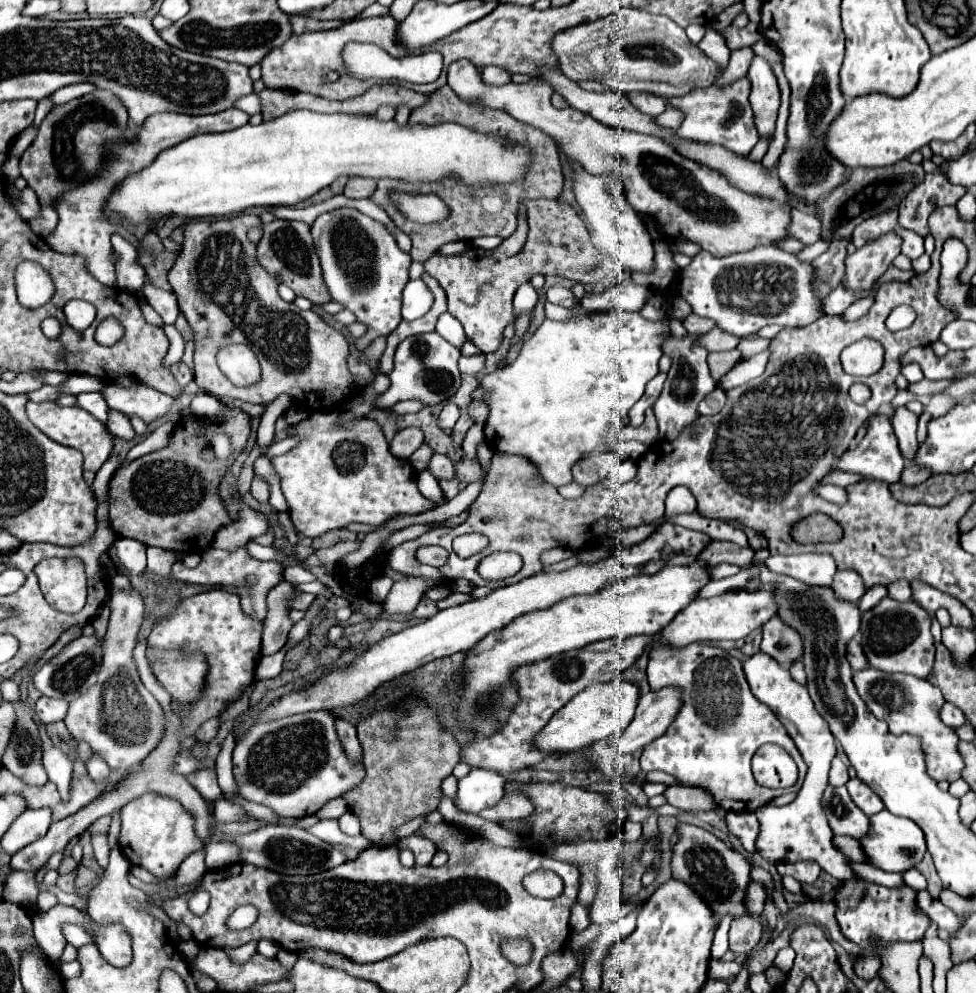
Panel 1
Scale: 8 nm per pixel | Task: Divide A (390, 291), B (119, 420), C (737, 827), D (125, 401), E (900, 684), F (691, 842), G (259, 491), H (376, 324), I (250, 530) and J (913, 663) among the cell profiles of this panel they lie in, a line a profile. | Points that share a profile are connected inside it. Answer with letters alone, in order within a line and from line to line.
A H
B
C
D
E
F
G
I
J

